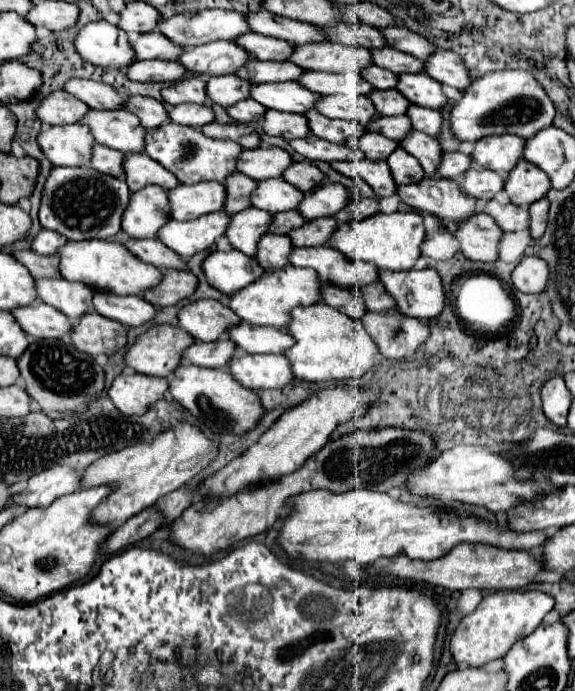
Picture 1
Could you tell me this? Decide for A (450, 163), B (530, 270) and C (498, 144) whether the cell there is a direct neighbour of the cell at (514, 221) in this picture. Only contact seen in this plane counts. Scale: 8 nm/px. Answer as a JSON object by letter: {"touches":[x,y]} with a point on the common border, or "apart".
{"A":"apart","B":"apart","C":"apart"}

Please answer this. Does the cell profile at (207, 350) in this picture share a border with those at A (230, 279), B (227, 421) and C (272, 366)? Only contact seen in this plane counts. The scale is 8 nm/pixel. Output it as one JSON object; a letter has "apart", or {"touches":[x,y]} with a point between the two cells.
{"A":"apart","B":{"touches":[204,366]},"C":{"touches":[230,359]}}

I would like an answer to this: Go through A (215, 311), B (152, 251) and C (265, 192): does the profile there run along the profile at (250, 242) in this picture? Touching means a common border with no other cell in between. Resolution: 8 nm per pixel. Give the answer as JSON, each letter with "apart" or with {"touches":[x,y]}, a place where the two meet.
{"A":"apart","B":"apart","C":{"touches":[262,209]}}

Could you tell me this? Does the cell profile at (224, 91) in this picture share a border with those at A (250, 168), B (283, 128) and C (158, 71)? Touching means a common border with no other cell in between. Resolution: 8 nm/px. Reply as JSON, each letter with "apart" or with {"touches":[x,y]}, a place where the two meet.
{"A":"apart","B":"apart","C":"apart"}

